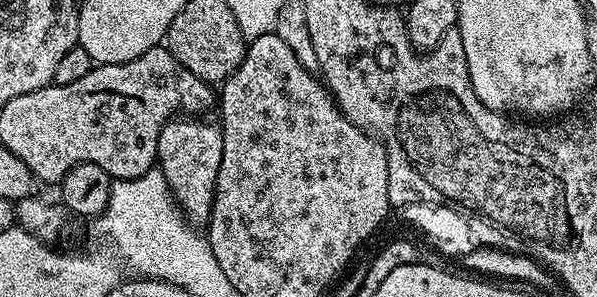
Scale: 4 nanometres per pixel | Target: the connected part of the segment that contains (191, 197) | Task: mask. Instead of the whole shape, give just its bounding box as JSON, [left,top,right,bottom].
[157,116,224,228]

